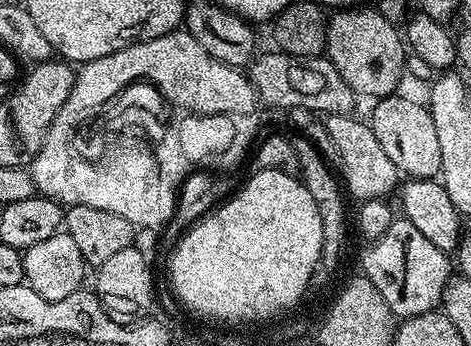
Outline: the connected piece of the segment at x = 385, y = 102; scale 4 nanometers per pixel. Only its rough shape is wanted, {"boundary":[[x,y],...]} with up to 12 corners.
{"boundary":[[395,92],[373,103],[372,132],[399,175],[437,179],[429,109]]}

